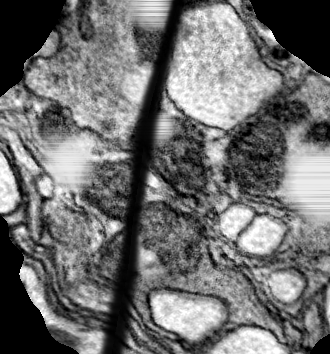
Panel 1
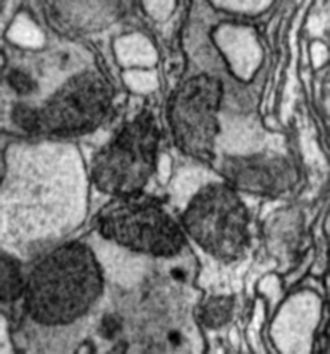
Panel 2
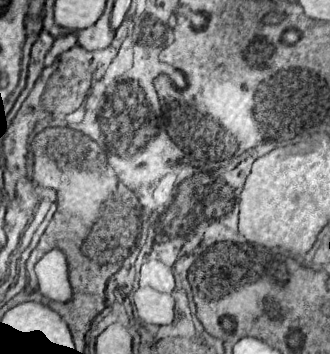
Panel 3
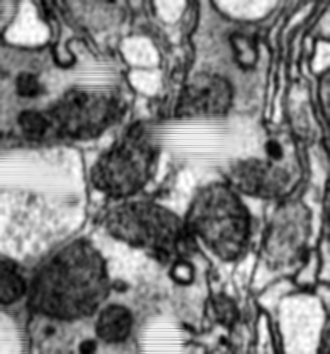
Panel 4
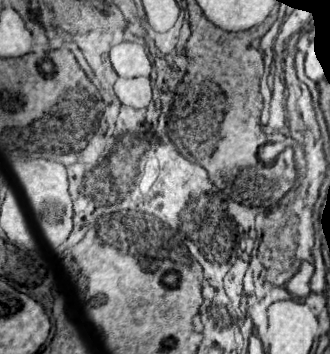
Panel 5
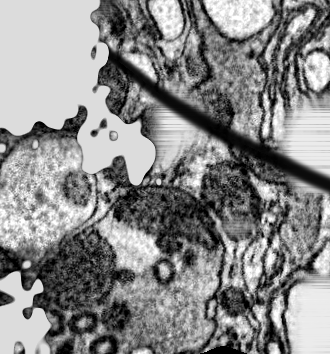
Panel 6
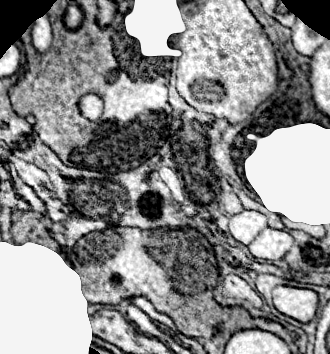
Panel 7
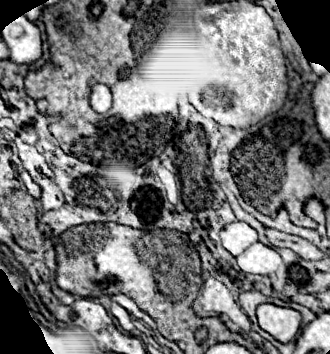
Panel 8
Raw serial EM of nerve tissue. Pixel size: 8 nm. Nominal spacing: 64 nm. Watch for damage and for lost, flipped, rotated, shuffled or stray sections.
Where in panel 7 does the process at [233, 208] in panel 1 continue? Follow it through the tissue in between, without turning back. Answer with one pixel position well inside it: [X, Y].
[243, 226]

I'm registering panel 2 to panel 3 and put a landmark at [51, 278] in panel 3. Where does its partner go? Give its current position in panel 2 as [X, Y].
[244, 47]

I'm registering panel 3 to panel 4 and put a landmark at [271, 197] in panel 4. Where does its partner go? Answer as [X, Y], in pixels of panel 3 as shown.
[70, 126]

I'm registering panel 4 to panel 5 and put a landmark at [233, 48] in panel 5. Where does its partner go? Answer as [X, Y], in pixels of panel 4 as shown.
[243, 41]

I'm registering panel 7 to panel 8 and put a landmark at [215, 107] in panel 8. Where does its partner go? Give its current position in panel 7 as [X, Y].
[205, 101]

